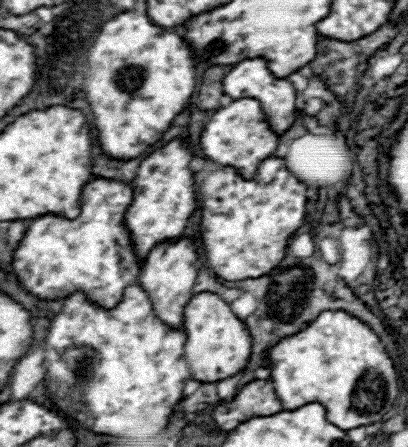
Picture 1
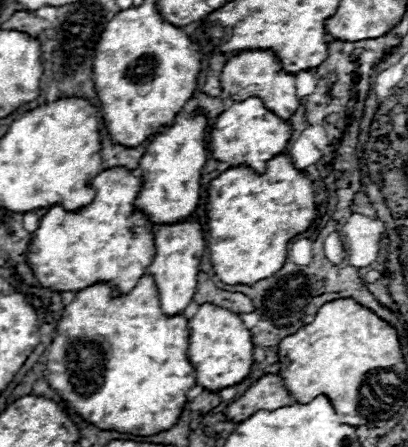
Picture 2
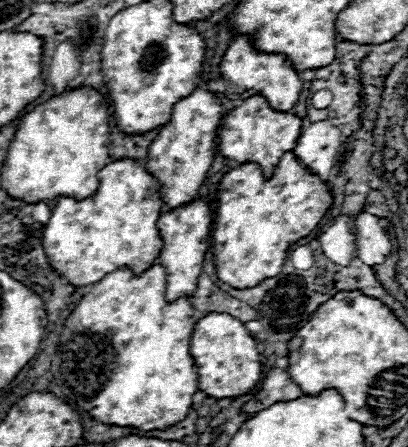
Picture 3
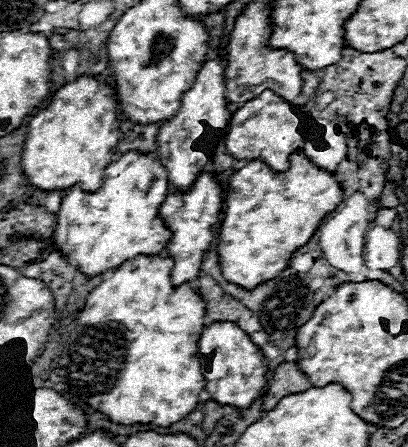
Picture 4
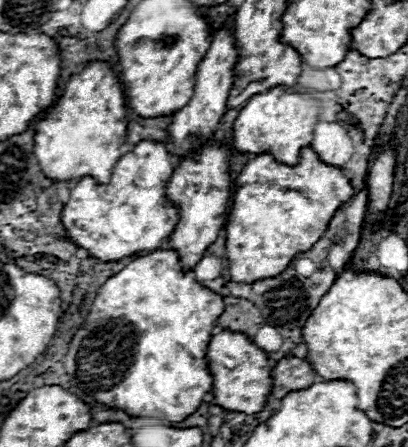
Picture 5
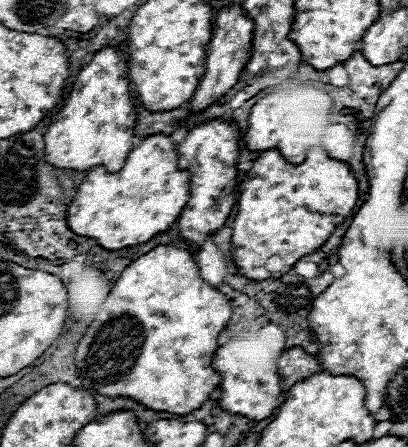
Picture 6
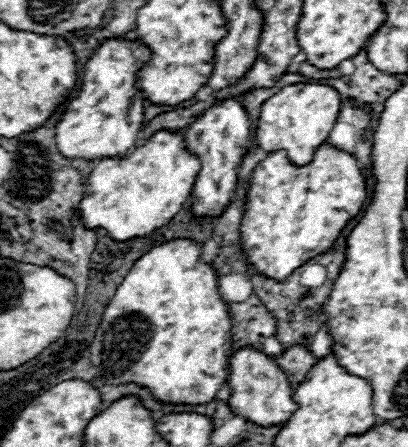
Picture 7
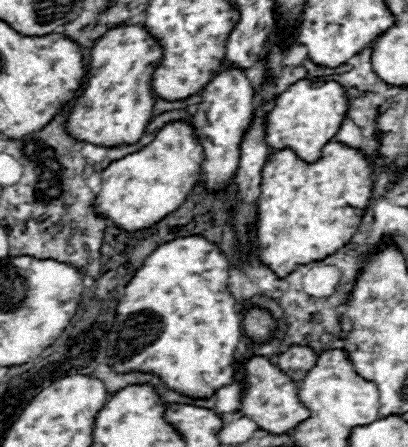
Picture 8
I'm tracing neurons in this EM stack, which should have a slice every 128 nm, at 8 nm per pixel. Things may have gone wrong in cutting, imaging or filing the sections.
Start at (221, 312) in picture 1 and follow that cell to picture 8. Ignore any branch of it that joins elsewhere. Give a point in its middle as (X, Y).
(272, 401)

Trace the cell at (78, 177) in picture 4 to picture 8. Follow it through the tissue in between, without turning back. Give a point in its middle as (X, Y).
(118, 103)

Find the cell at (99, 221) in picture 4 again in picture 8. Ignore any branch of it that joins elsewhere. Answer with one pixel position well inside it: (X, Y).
(149, 184)

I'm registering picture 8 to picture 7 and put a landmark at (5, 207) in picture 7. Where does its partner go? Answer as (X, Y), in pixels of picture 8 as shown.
(5, 207)

